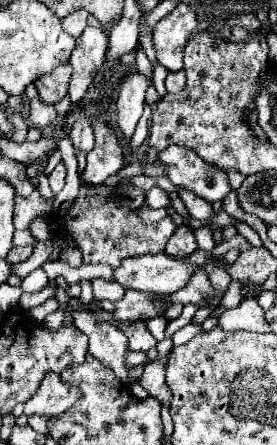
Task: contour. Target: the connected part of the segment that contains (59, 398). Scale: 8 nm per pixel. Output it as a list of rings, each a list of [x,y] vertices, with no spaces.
[[[45,374],[41,380],[37,392],[25,402],[25,414],[33,416],[57,416],[63,414],[73,402],[77,400],[77,388],[75,386],[65,386],[59,378],[59,374]]]

